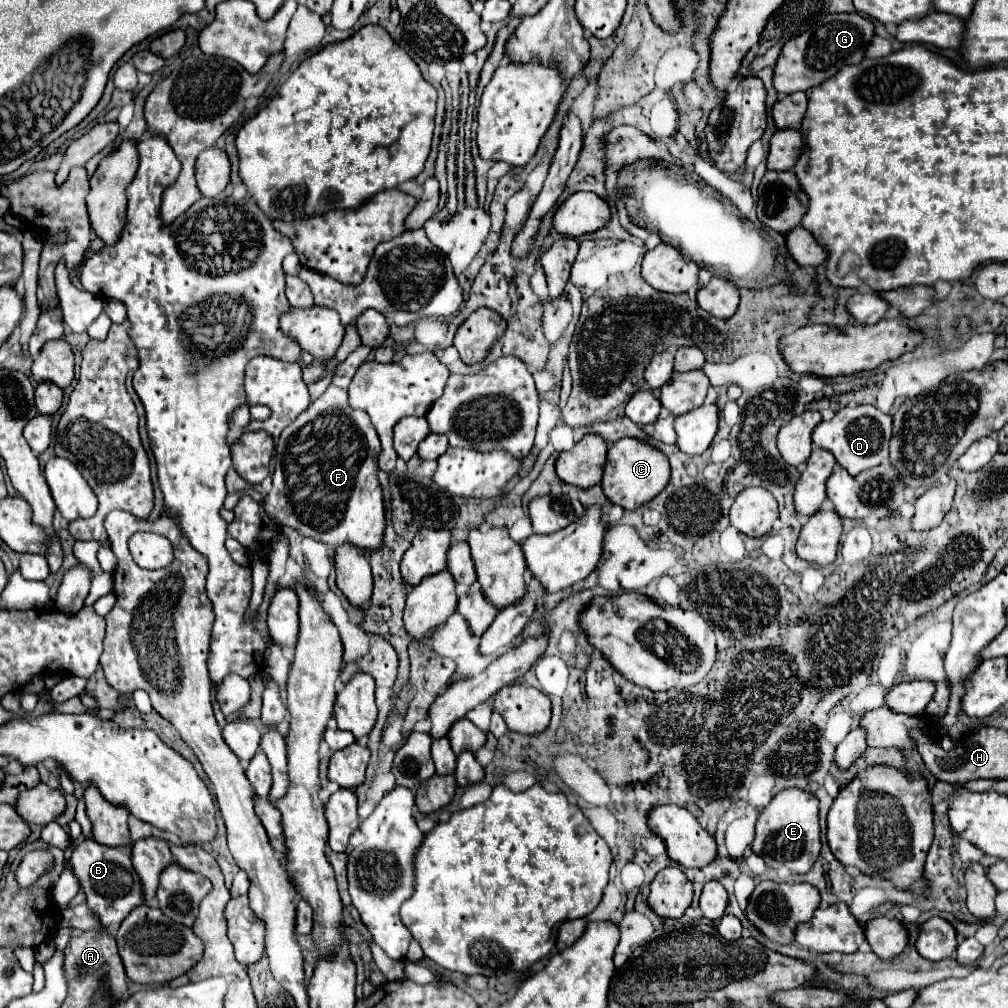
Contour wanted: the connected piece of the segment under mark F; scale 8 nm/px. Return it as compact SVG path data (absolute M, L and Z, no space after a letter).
M328 386L326 392L312 402L312 406L300 414L290 426L286 426L278 438L276 446L276 468L272 474L272 490L264 498L264 510L278 526L288 526L298 530L302 536L324 542L332 548L350 544L354 548L374 552L382 548L386 516L384 516L384 496L378 482L376 454L380 452L380 442L376 430L362 410L352 410L348 406L348 392L336 386Z

